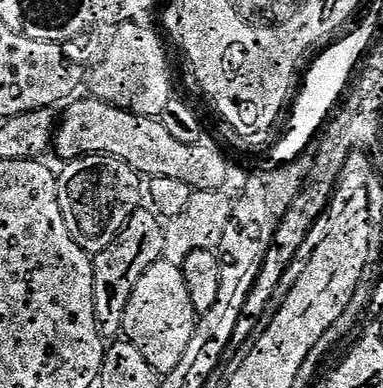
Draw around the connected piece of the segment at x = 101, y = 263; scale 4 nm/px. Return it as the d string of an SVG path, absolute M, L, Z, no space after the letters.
M139 208L116 235L115 241L102 253L93 256L96 320L103 336L118 335L123 330L126 305L142 273L165 256L166 235L159 223L159 218L151 208Z

